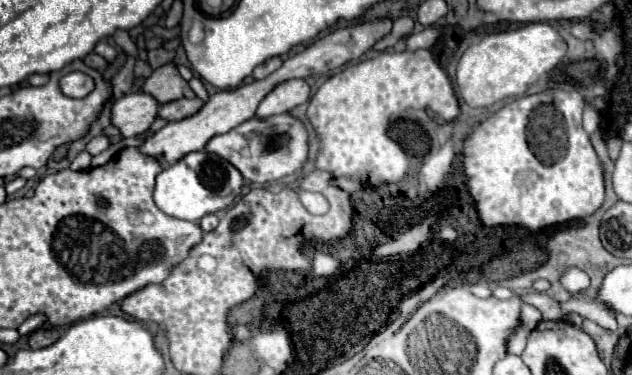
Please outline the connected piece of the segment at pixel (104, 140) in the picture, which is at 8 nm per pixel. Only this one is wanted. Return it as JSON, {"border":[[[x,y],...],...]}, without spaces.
{"border":[[[100,135],[100,137],[94,137],[88,145],[86,145],[86,151],[92,153],[92,155],[98,155],[102,151],[106,151],[110,147],[110,139],[106,135]]]}

